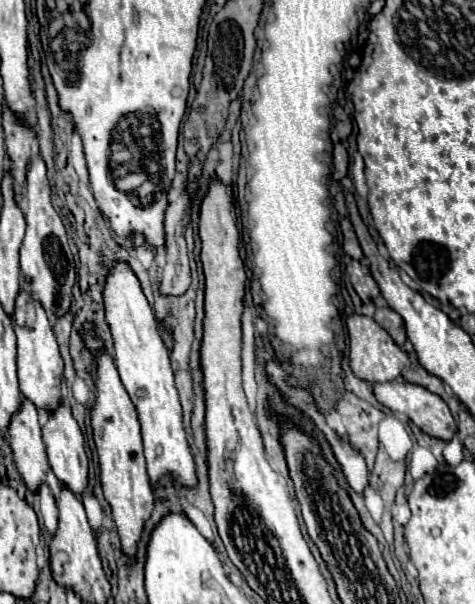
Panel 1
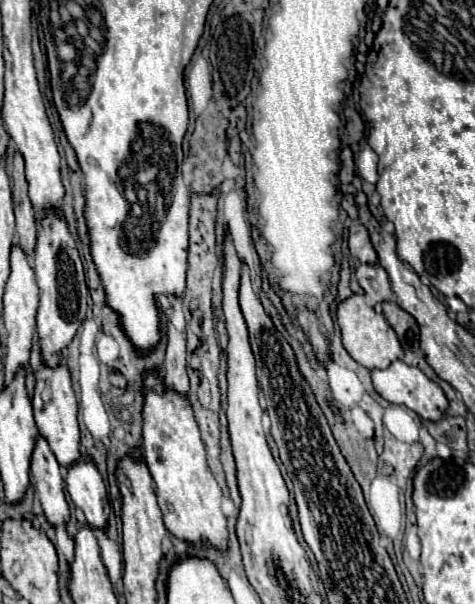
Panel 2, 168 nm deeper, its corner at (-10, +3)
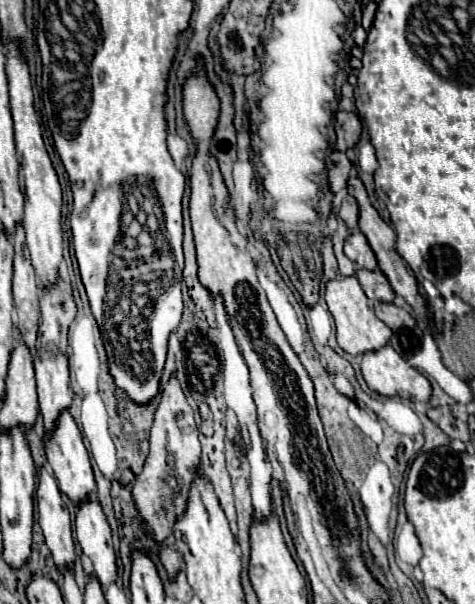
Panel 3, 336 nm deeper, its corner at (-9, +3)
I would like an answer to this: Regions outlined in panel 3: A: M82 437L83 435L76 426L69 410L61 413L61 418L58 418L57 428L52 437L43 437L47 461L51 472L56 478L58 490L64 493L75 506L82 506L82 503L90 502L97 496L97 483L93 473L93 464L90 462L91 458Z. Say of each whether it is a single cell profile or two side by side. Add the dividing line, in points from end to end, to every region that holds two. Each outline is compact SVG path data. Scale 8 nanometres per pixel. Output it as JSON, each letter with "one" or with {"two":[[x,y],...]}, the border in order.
{"A":"one"}

